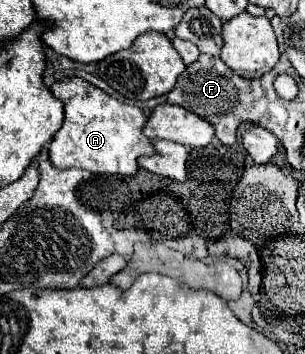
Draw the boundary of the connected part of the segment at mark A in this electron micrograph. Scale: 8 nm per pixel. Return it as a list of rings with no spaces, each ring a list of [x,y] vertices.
[[[67,78],[51,86],[55,98],[65,104],[65,120],[49,144],[51,162],[57,168],[83,168],[93,174],[137,174],[137,158],[155,154],[153,142],[143,134],[147,116],[141,108],[119,102],[83,78]]]

